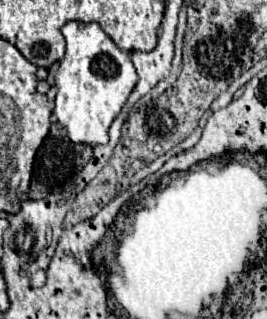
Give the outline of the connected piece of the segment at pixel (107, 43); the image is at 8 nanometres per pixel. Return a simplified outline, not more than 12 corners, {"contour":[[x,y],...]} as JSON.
{"contour":[[66,22],[58,122],[106,144],[138,82],[96,22]]}

